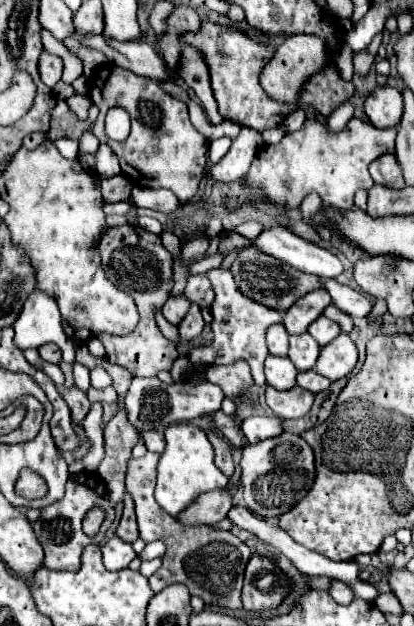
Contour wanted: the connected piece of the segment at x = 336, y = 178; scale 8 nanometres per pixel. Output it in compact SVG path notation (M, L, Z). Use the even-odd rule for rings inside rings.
M311 118L299 132L287 134L279 144L263 146L247 172L247 182L249 186L259 188L263 198L279 204L289 202L291 206L297 206L309 192L315 190L323 198L323 204L351 208L353 194L359 188L373 186L367 166L383 154L393 154L395 136L397 128L377 130L373 124L359 118L353 118L345 132L327 136L325 128L319 126L319 120Z

